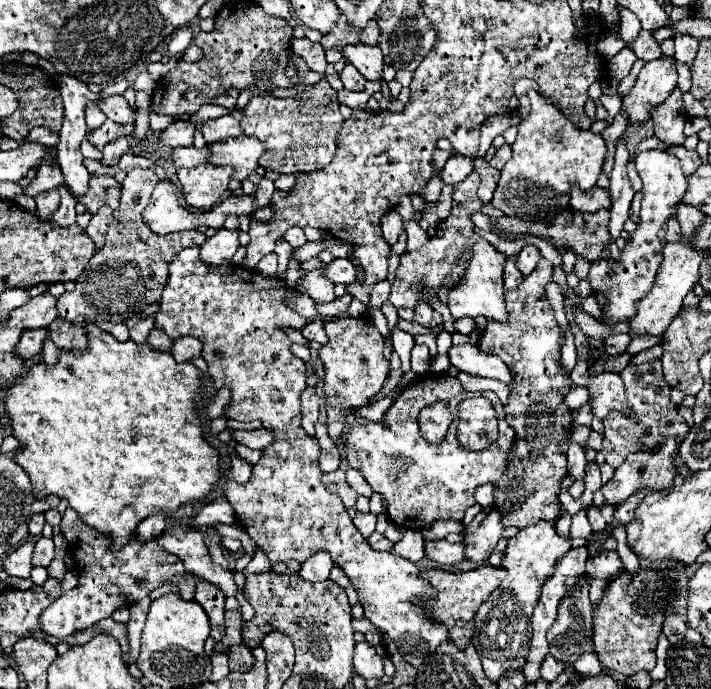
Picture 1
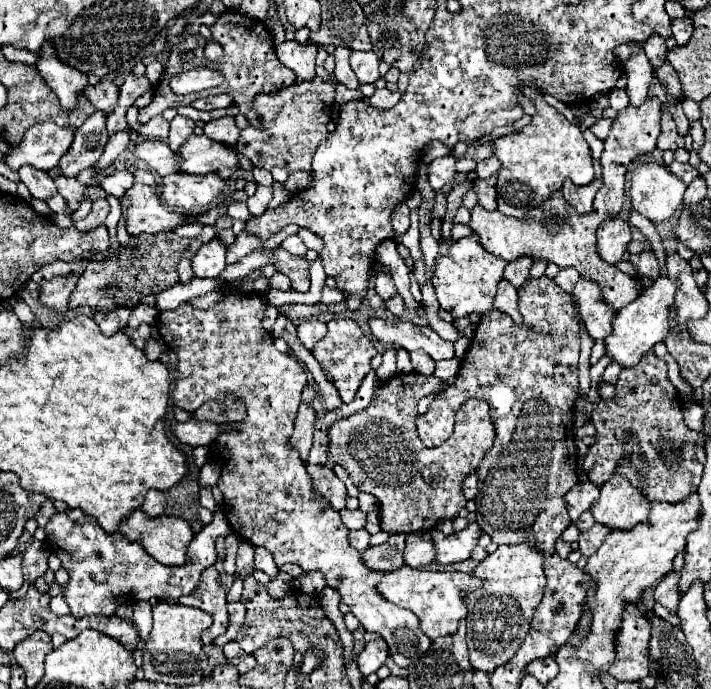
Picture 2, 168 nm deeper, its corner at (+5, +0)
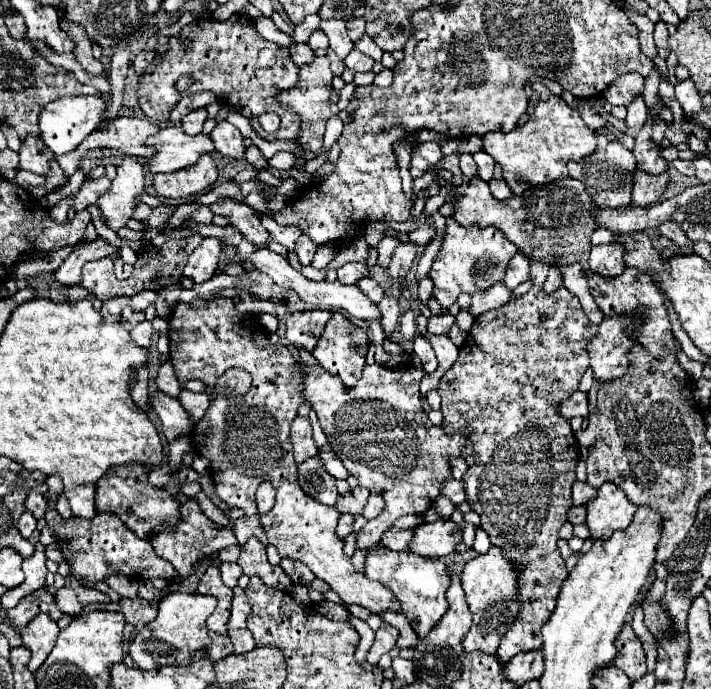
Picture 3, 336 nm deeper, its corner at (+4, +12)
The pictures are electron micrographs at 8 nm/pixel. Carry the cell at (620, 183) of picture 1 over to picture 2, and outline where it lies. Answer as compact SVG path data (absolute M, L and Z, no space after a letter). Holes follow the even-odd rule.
M620 214L610 216L598 228L598 254L608 264L616 264L622 260L622 254L626 252L626 246L630 240L632 238L630 238L628 222Z

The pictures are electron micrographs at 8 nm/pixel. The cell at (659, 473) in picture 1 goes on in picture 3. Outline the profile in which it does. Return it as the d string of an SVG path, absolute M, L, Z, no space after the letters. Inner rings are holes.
M603 484L597 498L587 504L587 520L591 540L607 540L615 530L629 526L637 506L631 504L625 492L615 484Z

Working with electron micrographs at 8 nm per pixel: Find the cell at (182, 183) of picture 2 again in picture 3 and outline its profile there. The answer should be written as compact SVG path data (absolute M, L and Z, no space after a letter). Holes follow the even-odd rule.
M209 154L201 156L197 164L169 172L169 174L155 174L153 188L161 198L189 198L205 192L217 182L217 166Z

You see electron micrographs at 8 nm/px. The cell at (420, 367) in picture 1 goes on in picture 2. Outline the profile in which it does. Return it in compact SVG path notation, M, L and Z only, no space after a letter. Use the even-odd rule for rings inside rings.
M412 352L410 358L412 358L414 372L424 374L424 376L430 376L434 372L434 360L428 360L428 356L424 356L424 352Z

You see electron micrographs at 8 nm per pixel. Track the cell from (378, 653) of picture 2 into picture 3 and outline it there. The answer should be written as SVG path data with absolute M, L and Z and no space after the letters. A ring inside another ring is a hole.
M381 624L381 628L375 632L375 642L367 654L367 662L371 666L375 666L379 662L379 658L387 652L391 652L395 648L395 642L399 638L399 630L389 626L389 624Z

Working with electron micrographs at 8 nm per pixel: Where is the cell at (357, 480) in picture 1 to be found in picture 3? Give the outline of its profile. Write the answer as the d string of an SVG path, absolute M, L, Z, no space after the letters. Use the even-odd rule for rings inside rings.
M319 452L319 458L321 458L321 462L323 462L323 466L325 466L325 470L331 474L331 476L335 476L335 478L339 478L339 480L345 480L349 474L347 474L347 470L345 470L345 466L343 466L343 462L335 456L335 452Z

